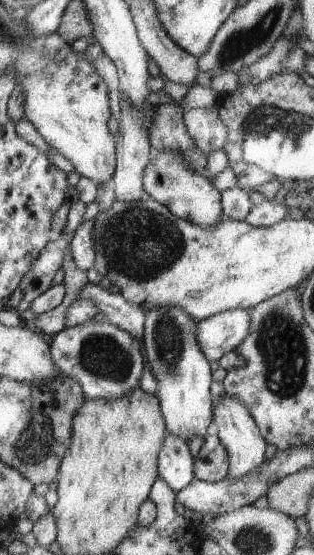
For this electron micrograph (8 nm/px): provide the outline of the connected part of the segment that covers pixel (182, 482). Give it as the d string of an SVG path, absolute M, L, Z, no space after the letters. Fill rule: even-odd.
M166 433L158 454L158 479L163 479L173 491L181 491L196 479L194 463L187 441Z

